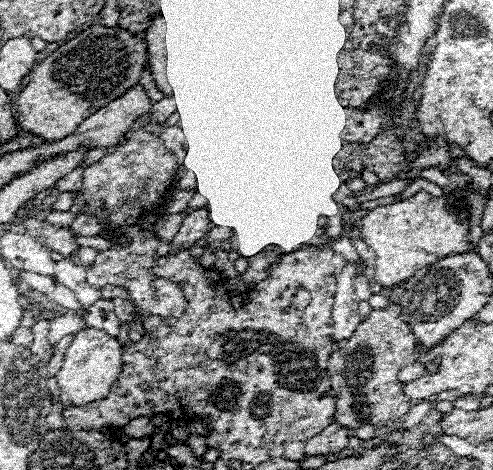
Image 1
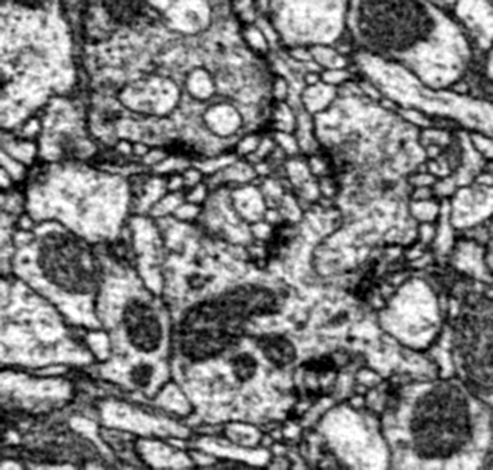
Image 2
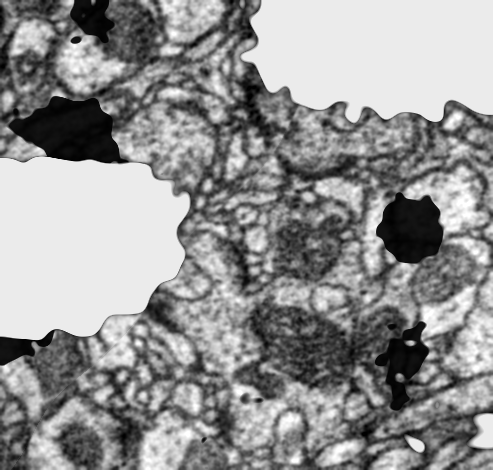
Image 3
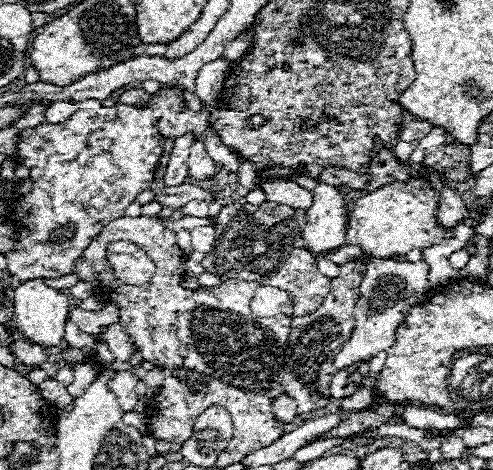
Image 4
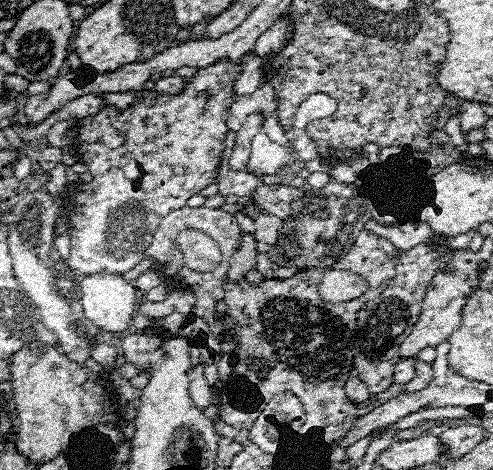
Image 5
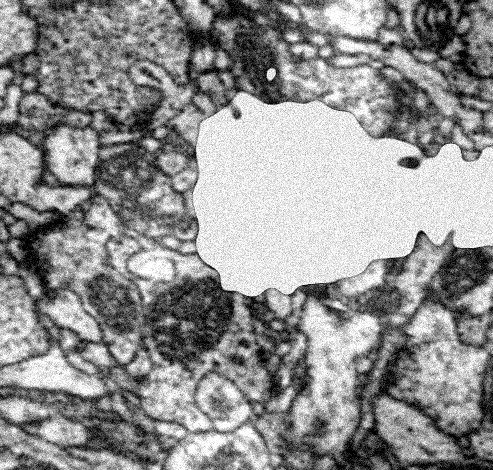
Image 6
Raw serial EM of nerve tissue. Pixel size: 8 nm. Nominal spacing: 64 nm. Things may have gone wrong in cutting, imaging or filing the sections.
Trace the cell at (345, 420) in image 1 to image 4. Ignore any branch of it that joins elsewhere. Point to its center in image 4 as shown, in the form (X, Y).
(314, 340)

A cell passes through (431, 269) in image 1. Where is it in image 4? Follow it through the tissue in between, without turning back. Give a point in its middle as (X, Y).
(390, 289)

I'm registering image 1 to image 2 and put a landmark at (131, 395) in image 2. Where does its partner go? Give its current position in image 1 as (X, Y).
(375, 430)

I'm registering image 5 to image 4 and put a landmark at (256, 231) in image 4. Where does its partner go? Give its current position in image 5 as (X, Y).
(320, 217)

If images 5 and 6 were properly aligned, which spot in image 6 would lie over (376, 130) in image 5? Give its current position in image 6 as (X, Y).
(91, 99)

